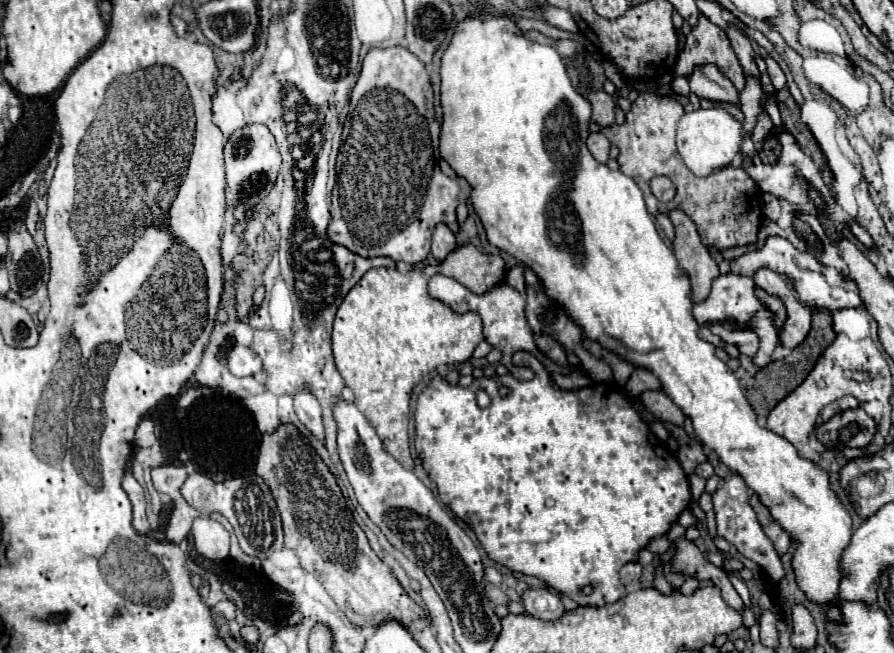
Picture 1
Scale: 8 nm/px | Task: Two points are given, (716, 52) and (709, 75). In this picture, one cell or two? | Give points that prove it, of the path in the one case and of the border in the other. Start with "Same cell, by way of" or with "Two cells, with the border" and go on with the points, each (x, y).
Two cells, with the border (687, 77), (690, 77), (698, 66), (715, 64), (720, 69), (720, 72), (725, 77), (728, 77), (728, 80), (732, 81), (735, 87)

